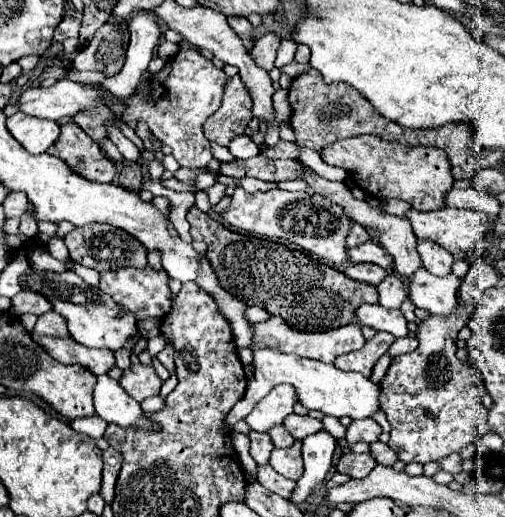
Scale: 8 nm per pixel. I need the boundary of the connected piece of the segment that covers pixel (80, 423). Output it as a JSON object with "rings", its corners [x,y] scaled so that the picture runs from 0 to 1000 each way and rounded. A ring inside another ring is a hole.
{"rings":[[[176,805],[176,809],[149,809],[149,812],[141,812],[137,816],[137,824],[149,832],[149,836],[160,836],[160,839],[176,839],[180,847],[200,847],[204,843],[204,832],[200,836],[188,836],[184,832],[184,820],[188,816],[204,816],[204,812],[196,812],[196,805]]]}

